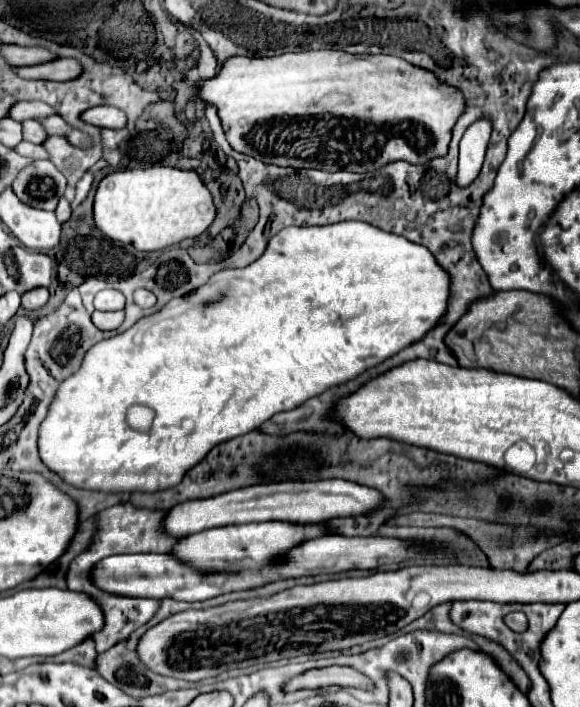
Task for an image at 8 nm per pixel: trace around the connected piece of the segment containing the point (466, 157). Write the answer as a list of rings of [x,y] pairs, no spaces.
[[[479,118],[473,122],[459,144],[459,186],[467,186],[467,182],[475,180],[485,158],[485,150],[493,132],[493,124],[489,118]]]

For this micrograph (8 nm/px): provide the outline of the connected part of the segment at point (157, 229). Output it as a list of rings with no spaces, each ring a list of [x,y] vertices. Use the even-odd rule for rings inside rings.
[[[151,166],[151,168],[135,168],[135,170],[121,170],[105,176],[99,182],[95,194],[95,224],[97,228],[111,240],[131,244],[137,250],[163,250],[167,246],[179,244],[185,238],[201,236],[215,220],[215,204],[213,196],[201,178],[195,172],[185,172],[179,168],[169,166]]]

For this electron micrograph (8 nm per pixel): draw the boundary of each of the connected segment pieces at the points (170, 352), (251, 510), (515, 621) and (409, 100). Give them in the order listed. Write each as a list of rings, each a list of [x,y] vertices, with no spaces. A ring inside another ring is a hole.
[[[337,222],[329,226],[289,226],[283,228],[279,234],[275,234],[265,250],[265,254],[255,260],[253,264],[245,268],[229,268],[213,274],[213,278],[197,288],[195,292],[187,294],[185,298],[175,298],[167,302],[159,312],[141,318],[139,322],[133,324],[133,328],[125,330],[123,334],[117,334],[113,338],[107,338],[99,344],[95,344],[87,354],[77,370],[75,376],[67,378],[57,394],[55,402],[51,404],[49,416],[43,420],[43,426],[39,428],[39,454],[43,462],[51,468],[57,470],[65,482],[77,484],[87,490],[101,490],[101,492],[131,492],[131,490],[141,490],[141,492],[155,492],[155,490],[165,490],[181,482],[185,472],[193,468],[205,454],[235,436],[247,434],[255,428],[259,428],[265,420],[269,420],[273,414],[291,410],[299,404],[303,404],[307,398],[313,398],[327,388],[335,384],[343,384],[367,368],[377,366],[385,358],[397,354],[399,350],[407,348],[409,344],[421,340],[445,314],[447,310],[447,298],[449,298],[449,276],[441,266],[435,266],[435,258],[431,258],[429,250],[425,246],[407,242],[403,236],[393,236],[387,234],[367,222]],[[133,404],[143,404],[149,406],[155,412],[153,424],[147,432],[137,432],[133,430],[125,416],[127,410]]]
[[[313,480],[313,482],[271,482],[271,484],[257,484],[249,488],[231,490],[225,494],[217,494],[205,500],[187,500],[177,504],[169,510],[163,530],[173,534],[175,538],[183,538],[187,534],[195,534],[199,530],[227,526],[227,524],[245,524],[245,522],[295,522],[295,524],[309,524],[309,522],[325,522],[337,516],[355,516],[367,514],[379,508],[383,498],[375,494],[375,490],[367,490],[367,486],[355,486],[355,482],[347,480]]]
[[[511,612],[511,614],[507,614],[503,620],[505,620],[505,624],[507,624],[509,628],[513,628],[515,632],[521,632],[521,630],[527,628],[527,618],[525,618],[523,612]]]
[[[309,50],[309,52],[299,52],[299,54],[281,54],[273,58],[235,56],[223,64],[223,70],[215,78],[199,82],[197,90],[203,102],[217,106],[223,128],[227,130],[227,140],[237,152],[259,158],[261,162],[267,162],[267,164],[291,166],[291,168],[315,168],[315,170],[325,170],[325,172],[337,172],[337,170],[373,172],[375,168],[387,162],[395,162],[395,160],[429,162],[435,156],[443,156],[447,154],[451,130],[459,114],[463,112],[463,96],[459,94],[459,90],[451,90],[451,86],[443,86],[443,82],[439,82],[429,70],[403,62],[403,58],[395,58],[395,56],[353,56],[343,50]]]

